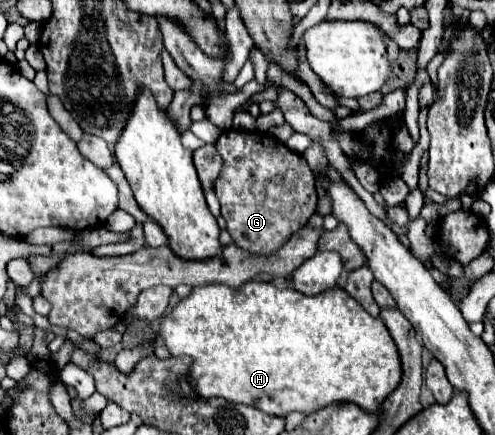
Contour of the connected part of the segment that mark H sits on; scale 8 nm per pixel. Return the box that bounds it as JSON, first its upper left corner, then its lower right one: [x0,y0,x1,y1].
[159,281,401,415]

